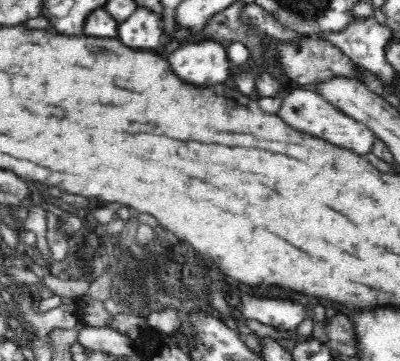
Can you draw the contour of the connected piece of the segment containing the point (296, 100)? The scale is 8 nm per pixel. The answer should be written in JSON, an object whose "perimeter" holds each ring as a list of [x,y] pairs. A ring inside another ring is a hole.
{"perimeter":[[[294,89],[294,91],[290,91],[282,98],[282,104],[279,105],[277,114],[290,127],[294,127],[302,133],[310,133],[310,135],[323,139],[332,145],[352,150],[360,156],[370,152],[373,146],[375,133],[369,127],[342,112],[338,106],[327,101],[325,95],[317,93],[316,90]]]}

